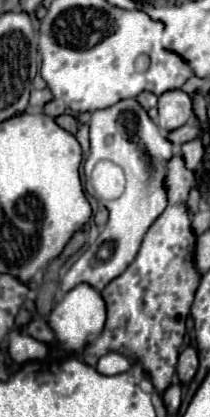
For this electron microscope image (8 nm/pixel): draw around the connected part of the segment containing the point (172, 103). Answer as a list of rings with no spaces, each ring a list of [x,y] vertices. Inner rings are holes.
[[[181,89],[167,91],[159,97],[157,125],[163,133],[179,129],[191,119],[191,115],[193,115],[193,101],[185,91]]]

